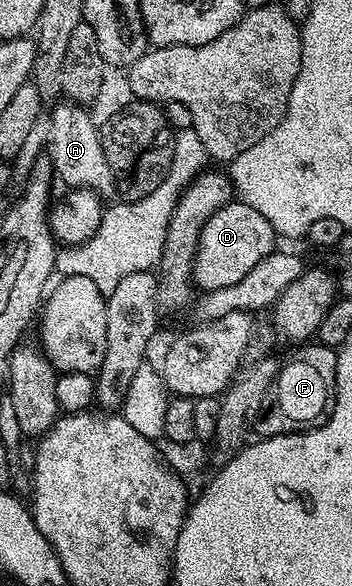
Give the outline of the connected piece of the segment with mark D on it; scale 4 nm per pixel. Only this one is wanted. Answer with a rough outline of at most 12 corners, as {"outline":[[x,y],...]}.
{"outline":[[242,202],[205,222],[193,280],[233,286],[276,251],[269,218]]}

